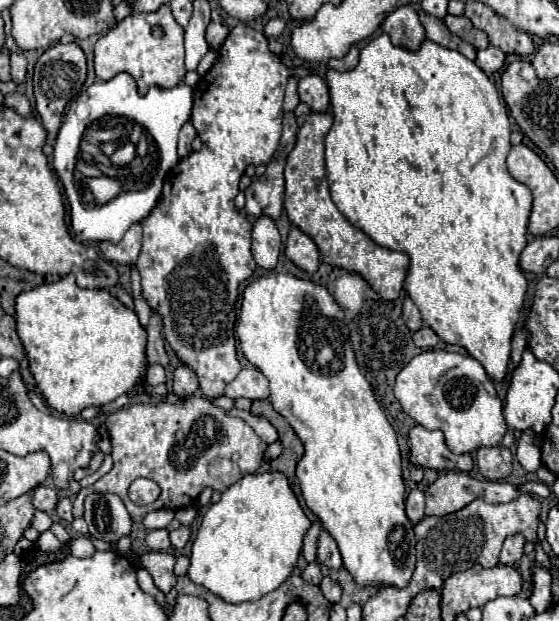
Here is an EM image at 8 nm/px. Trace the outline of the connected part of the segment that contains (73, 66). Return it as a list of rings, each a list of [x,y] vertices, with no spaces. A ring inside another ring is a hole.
[[[71,41],[71,43],[55,43],[49,47],[37,61],[35,73],[33,73],[33,87],[35,87],[35,99],[37,99],[37,113],[41,115],[43,127],[47,129],[49,137],[53,139],[61,127],[65,105],[81,91],[83,83],[87,79],[87,59],[83,49]]]

